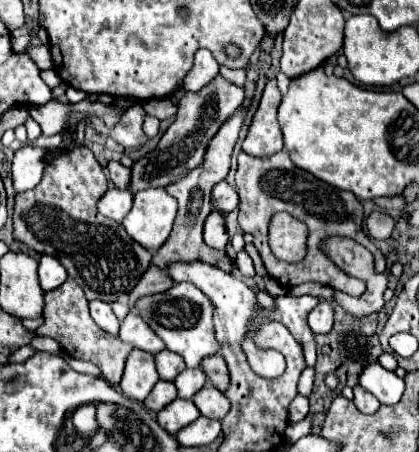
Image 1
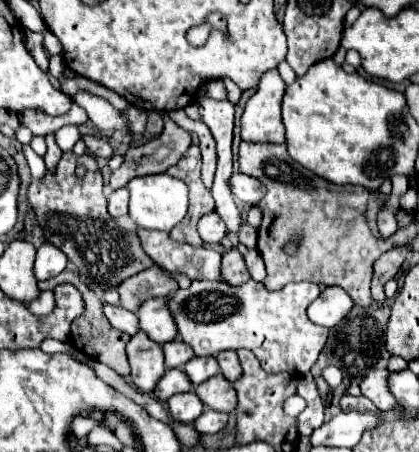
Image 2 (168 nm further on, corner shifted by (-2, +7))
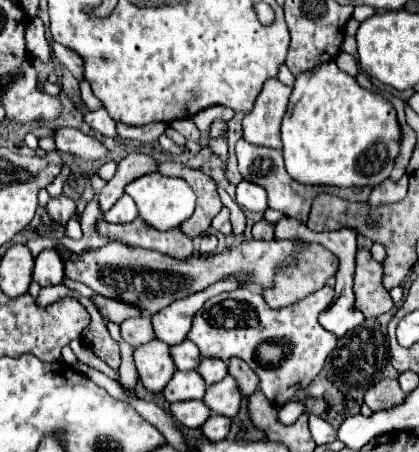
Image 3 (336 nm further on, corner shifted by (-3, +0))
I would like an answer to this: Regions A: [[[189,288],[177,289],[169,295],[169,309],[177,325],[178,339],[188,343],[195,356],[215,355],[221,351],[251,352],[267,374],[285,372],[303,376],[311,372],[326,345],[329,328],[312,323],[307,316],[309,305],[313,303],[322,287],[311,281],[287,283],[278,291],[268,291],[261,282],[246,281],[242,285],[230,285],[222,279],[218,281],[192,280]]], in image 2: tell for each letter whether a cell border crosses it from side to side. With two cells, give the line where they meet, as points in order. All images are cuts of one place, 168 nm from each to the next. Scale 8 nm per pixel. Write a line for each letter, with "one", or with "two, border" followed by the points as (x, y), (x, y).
A: one

